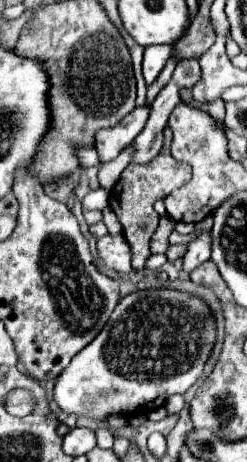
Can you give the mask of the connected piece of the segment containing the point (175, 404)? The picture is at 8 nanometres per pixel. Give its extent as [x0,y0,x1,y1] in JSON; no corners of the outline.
[164,395,186,414]

